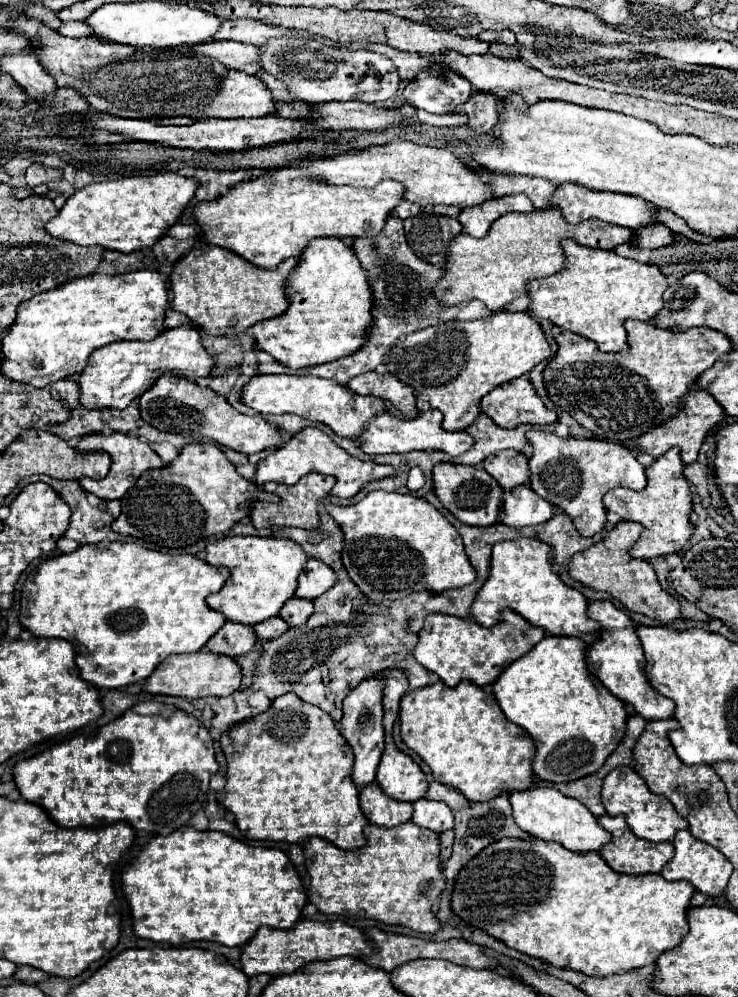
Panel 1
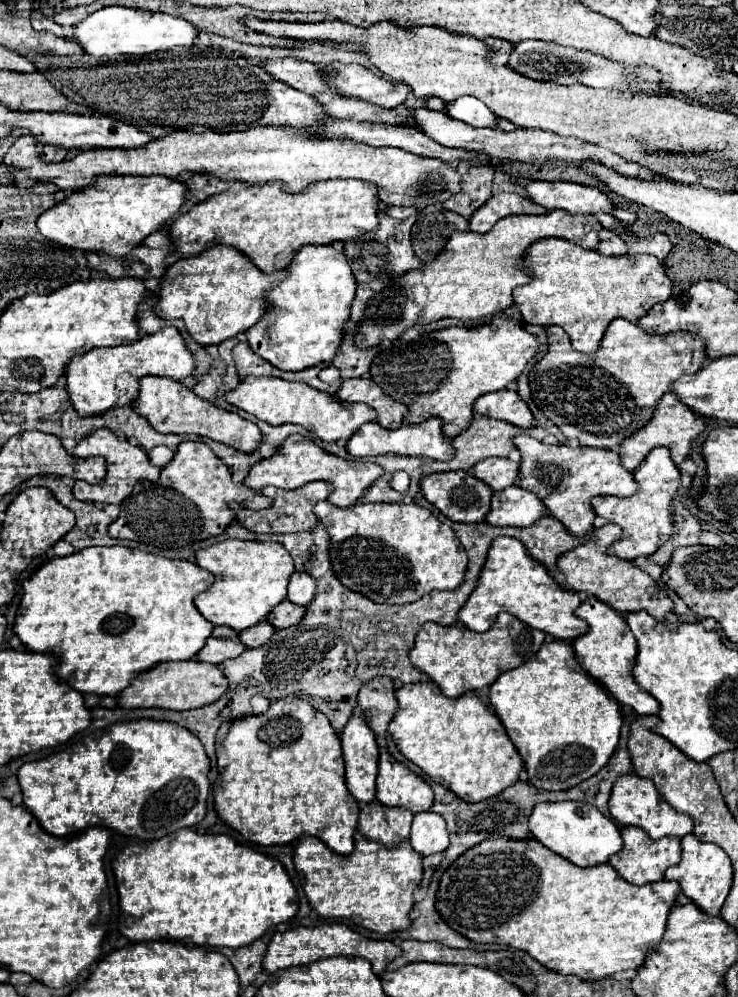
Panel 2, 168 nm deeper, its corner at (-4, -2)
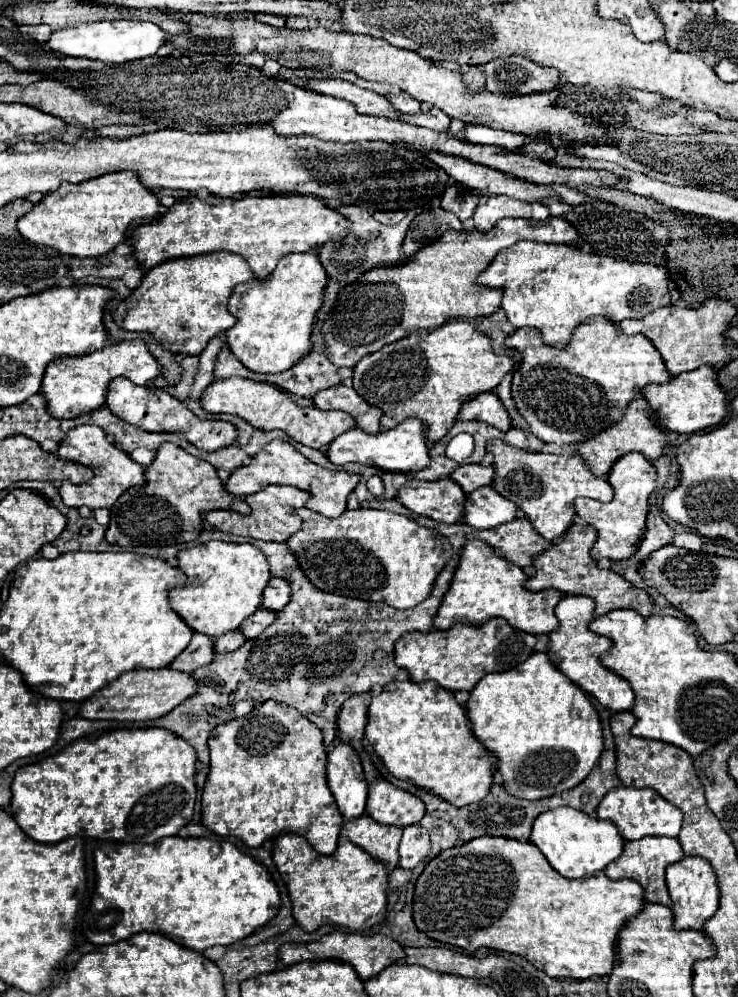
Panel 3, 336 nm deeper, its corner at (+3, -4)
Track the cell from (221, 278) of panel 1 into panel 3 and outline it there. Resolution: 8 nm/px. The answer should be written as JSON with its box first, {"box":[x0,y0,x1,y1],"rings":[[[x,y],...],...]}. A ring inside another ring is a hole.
{"box":[113,252,255,356],"rings":[[[231,252],[173,258],[151,268],[143,276],[141,286],[135,288],[131,296],[115,308],[113,318],[123,330],[151,332],[155,340],[161,342],[161,346],[169,352],[197,356],[213,336],[227,332],[235,324],[235,316],[227,310],[229,296],[237,284],[253,278],[255,274],[245,258]]]}

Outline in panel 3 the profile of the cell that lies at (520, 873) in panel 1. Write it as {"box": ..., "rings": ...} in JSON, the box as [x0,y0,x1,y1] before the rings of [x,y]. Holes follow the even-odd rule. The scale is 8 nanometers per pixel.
{"box":[413,836,645,980],"rings":[[[481,836],[475,840],[469,840],[461,846],[453,846],[449,850],[443,850],[437,858],[433,858],[423,874],[419,876],[415,884],[415,898],[413,898],[413,920],[421,932],[425,932],[429,938],[435,938],[439,942],[459,946],[465,952],[475,952],[477,948],[491,948],[491,950],[501,950],[501,952],[511,952],[527,958],[535,968],[541,968],[547,976],[551,978],[577,978],[577,980],[587,980],[593,976],[607,976],[613,966],[615,966],[615,944],[619,938],[619,932],[627,924],[629,918],[637,916],[645,906],[645,896],[643,896],[643,886],[635,884],[635,880],[609,880],[605,872],[595,872],[585,878],[577,880],[567,880],[561,876],[557,870],[551,868],[547,858],[541,854],[541,850],[531,844],[531,842],[519,842],[519,840],[509,840],[509,838],[493,838],[493,836]]]}

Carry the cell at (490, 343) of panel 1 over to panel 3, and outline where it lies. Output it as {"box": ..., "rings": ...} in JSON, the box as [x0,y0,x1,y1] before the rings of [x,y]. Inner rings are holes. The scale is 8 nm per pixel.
{"box":[353,320,513,442],"rings":[[[453,320],[433,332],[411,334],[367,354],[355,366],[353,388],[369,404],[383,410],[383,428],[395,428],[407,418],[419,418],[427,426],[427,440],[437,442],[455,424],[463,402],[495,390],[509,370],[513,370],[513,358],[497,356],[489,336],[477,332],[471,322]]]}

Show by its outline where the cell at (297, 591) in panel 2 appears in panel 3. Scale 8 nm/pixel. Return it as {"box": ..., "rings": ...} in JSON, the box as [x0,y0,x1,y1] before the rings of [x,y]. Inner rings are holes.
{"box":[263,578,291,612],"rings":[[[273,578],[267,584],[267,592],[263,592],[263,608],[279,612],[291,602],[291,584],[283,578]]]}

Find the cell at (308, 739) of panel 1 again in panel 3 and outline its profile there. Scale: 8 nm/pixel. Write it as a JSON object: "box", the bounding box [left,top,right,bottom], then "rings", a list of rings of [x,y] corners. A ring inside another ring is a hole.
{"box":[201,700,343,854],"rings":[[[267,700],[259,706],[253,708],[251,714],[243,716],[243,718],[235,718],[235,720],[229,720],[229,722],[223,722],[219,724],[211,736],[209,736],[209,748],[211,748],[211,770],[209,770],[209,776],[207,776],[207,782],[205,782],[205,788],[203,788],[203,818],[201,822],[215,834],[219,836],[235,836],[239,840],[243,840],[247,846],[251,848],[257,848],[261,846],[265,840],[275,840],[287,832],[293,832],[293,834],[299,834],[303,838],[309,840],[309,844],[319,852],[319,854],[331,854],[337,850],[337,838],[339,838],[339,832],[341,832],[341,826],[343,826],[343,814],[339,812],[337,808],[337,802],[327,786],[327,780],[325,780],[325,762],[327,762],[327,752],[325,752],[325,744],[323,744],[323,732],[311,722],[307,720],[303,714],[299,714],[297,708],[293,706],[285,706],[285,704],[279,704],[279,702],[273,702],[273,700]]]}

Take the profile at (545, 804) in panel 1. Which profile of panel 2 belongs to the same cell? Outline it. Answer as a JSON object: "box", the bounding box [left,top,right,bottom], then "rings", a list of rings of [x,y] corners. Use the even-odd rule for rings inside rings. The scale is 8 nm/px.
{"box":[530,802,622,868],"rings":[[[540,802],[530,816],[530,832],[548,850],[580,868],[604,864],[612,854],[622,850],[620,828],[586,802]]]}

